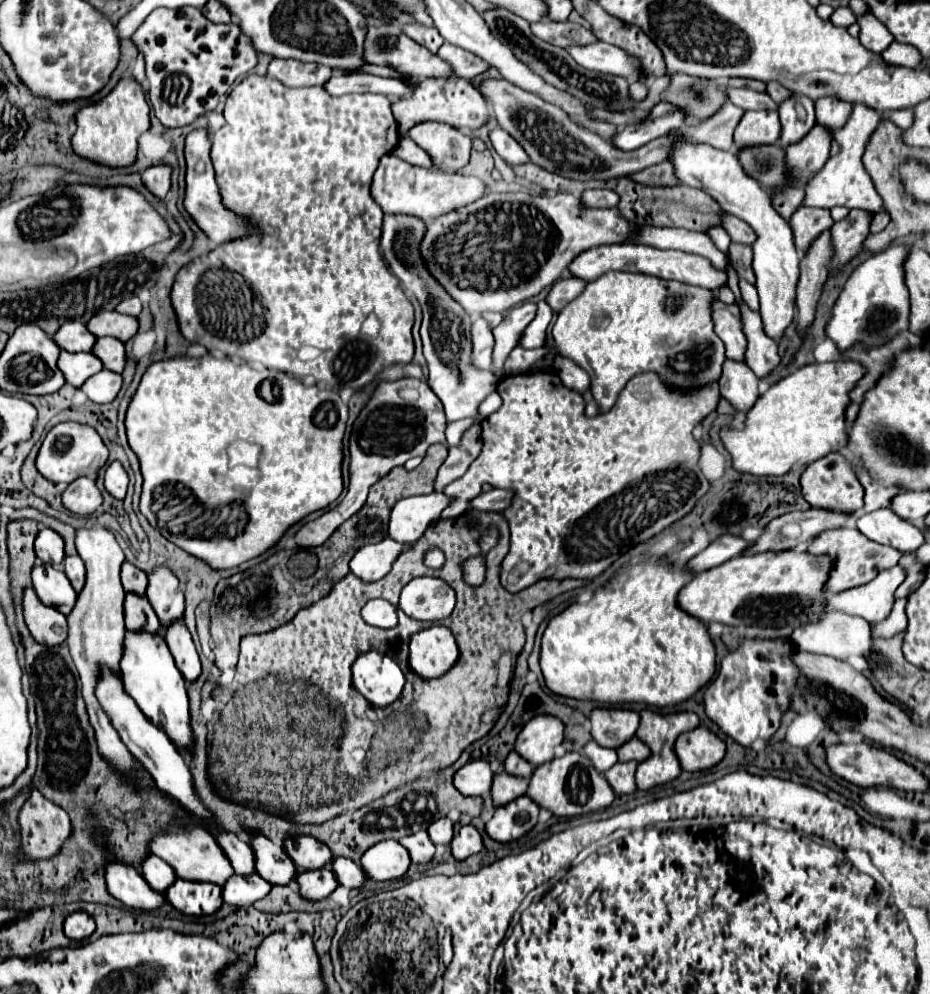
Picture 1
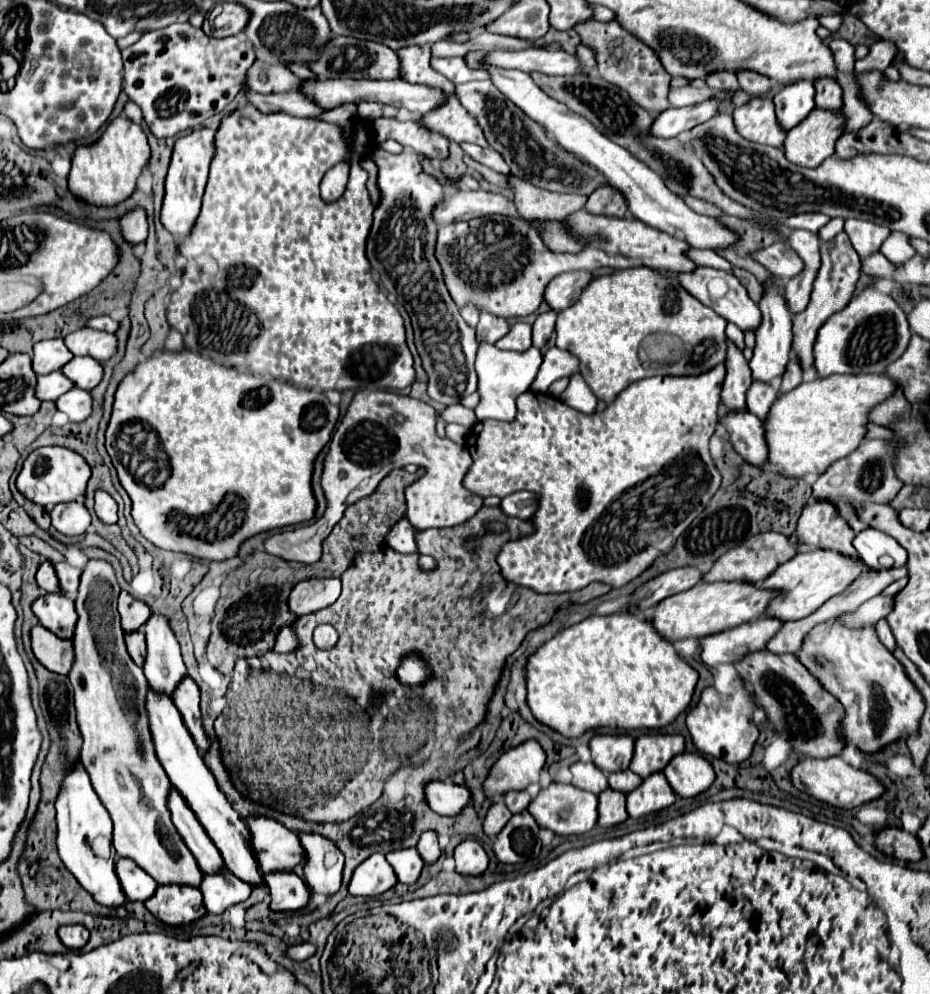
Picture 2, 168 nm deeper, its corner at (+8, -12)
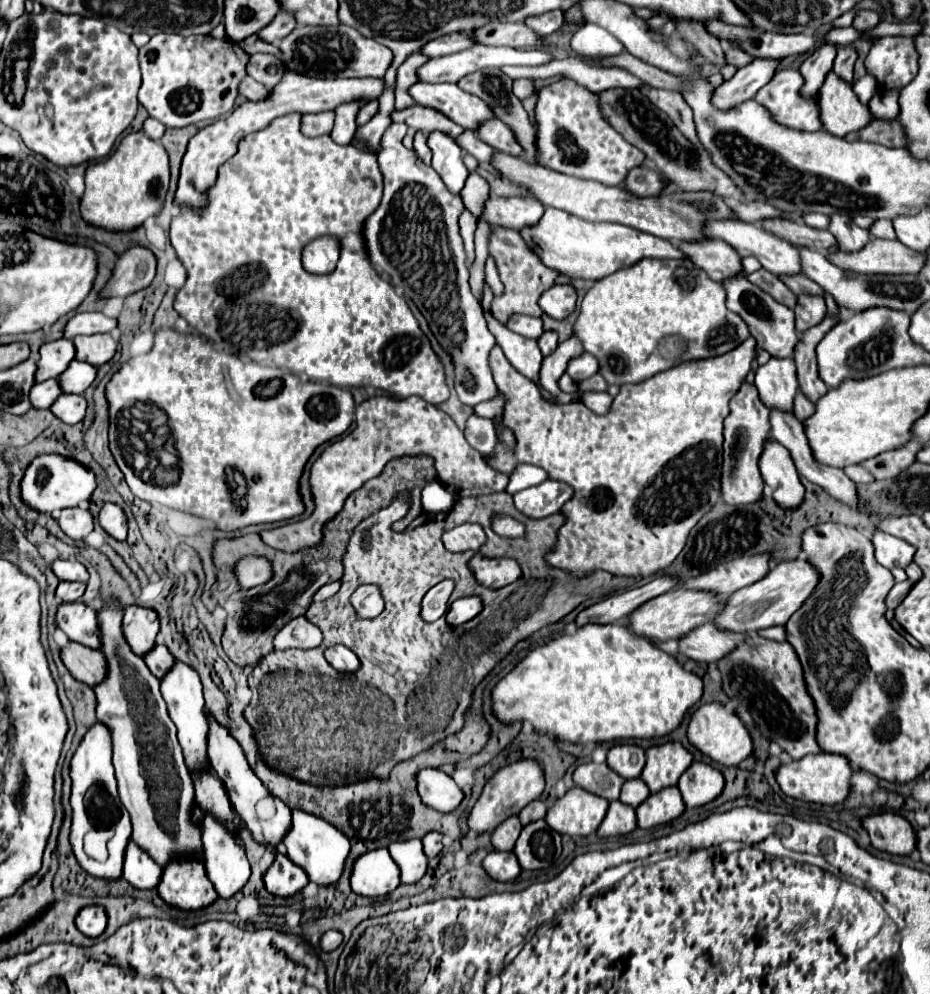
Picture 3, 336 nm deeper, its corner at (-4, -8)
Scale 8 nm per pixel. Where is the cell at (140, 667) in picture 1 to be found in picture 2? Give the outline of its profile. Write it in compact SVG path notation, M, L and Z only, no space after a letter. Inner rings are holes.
M148 687L146 695L146 709L148 709L148 727L152 733L156 757L164 771L170 777L170 783L178 793L188 801L188 807L194 811L206 833L212 837L214 845L218 847L220 855L224 857L224 865L242 881L246 881L252 887L258 887L264 883L264 877L258 873L256 857L252 857L252 835L248 833L248 827L238 817L238 813L232 809L228 799L222 795L222 791L216 785L214 775L208 771L208 767L202 761L200 751L196 749L196 743L192 741L192 735L186 733L186 725L180 719L180 711L176 709L172 697L158 697Z

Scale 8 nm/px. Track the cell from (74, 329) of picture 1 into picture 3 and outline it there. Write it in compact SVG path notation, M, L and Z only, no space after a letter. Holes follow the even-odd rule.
M58 339L44 343L40 347L40 361L36 369L36 381L46 381L52 377L60 377L60 373L66 371L68 363L74 359L76 349L74 343L68 339Z

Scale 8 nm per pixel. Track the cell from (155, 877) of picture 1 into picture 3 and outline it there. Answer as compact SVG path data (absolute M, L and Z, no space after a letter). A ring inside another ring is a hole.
M134 841L128 843L124 855L124 875L130 885L138 889L154 889L160 883L162 867L152 861L148 853L144 853Z

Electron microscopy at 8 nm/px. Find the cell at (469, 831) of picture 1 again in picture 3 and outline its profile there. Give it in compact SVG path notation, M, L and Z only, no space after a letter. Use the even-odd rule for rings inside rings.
M492 851L486 855L484 859L484 869L486 873L496 879L496 881L514 881L518 875L520 875L520 865L516 861L516 855L514 853L500 853L500 851Z

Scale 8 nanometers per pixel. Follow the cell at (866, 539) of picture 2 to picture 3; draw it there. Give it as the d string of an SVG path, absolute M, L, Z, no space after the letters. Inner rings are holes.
M876 531L872 537L872 543L876 547L876 561L880 565L884 565L886 569L892 569L894 565L904 569L906 565L910 565L912 557L914 557L912 545L908 545L904 539L898 539L884 531Z

